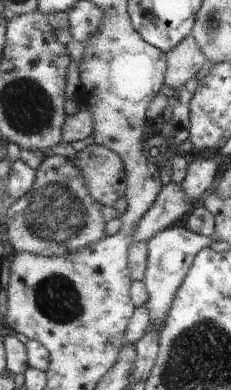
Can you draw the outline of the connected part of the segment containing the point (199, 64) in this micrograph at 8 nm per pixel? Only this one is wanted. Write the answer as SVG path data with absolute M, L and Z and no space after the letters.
M194 35L186 37L168 55L168 71L165 83L175 90L182 87L186 81L190 81L198 71L204 67L207 56L198 44Z

